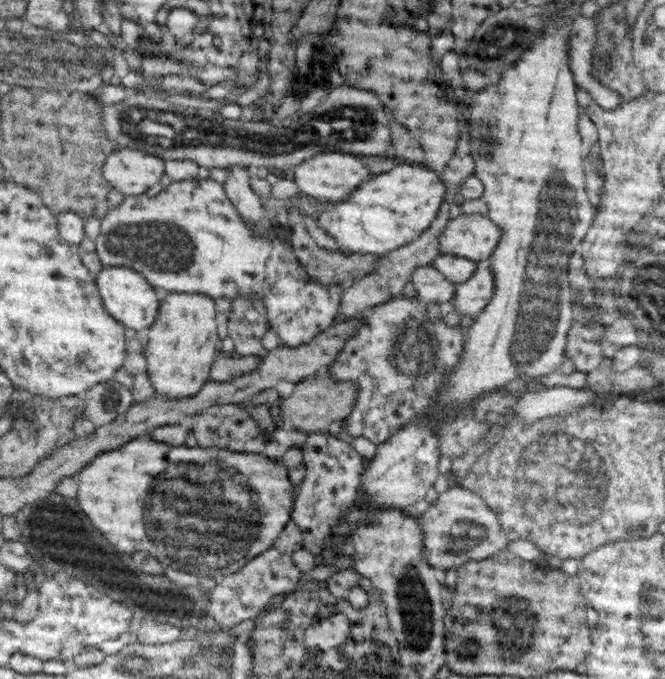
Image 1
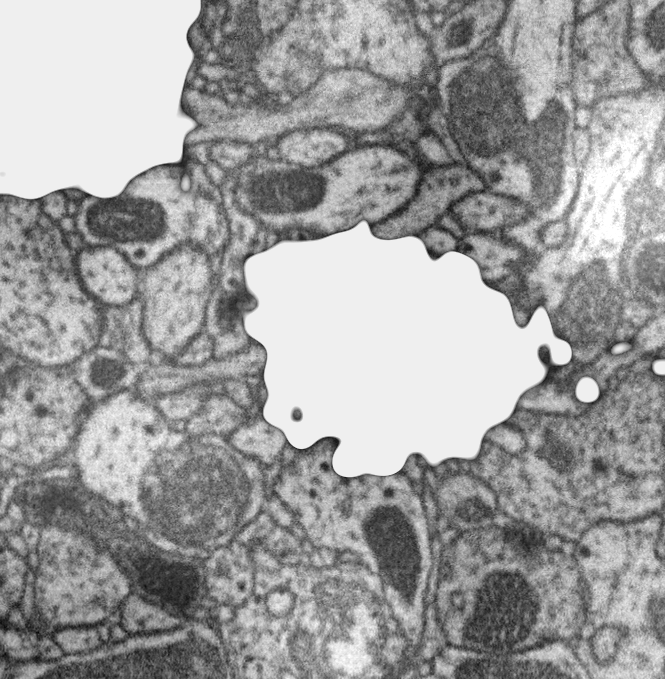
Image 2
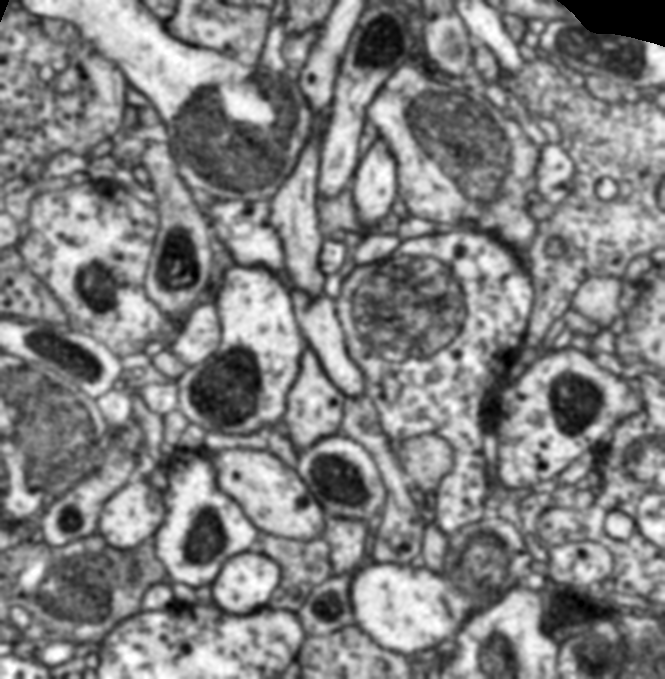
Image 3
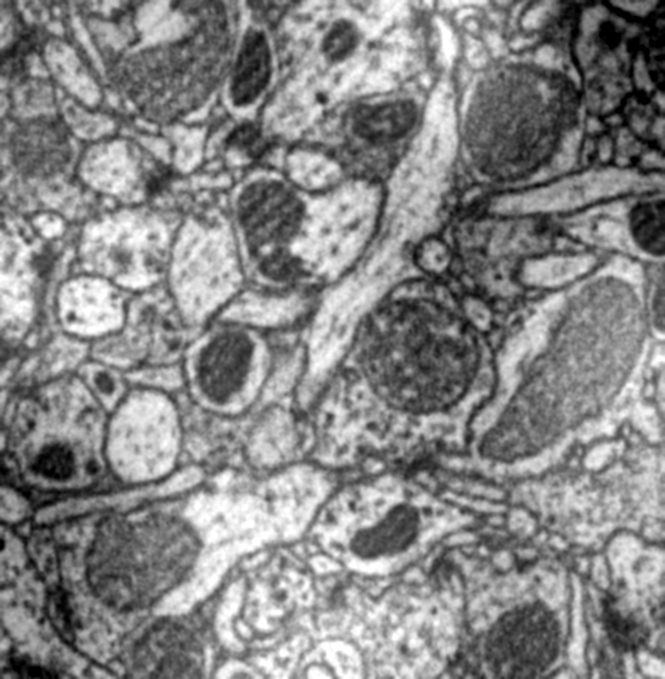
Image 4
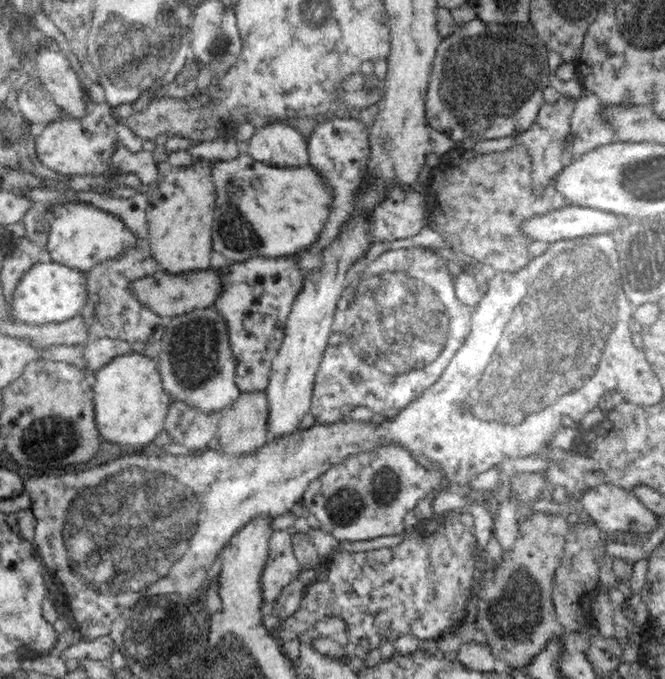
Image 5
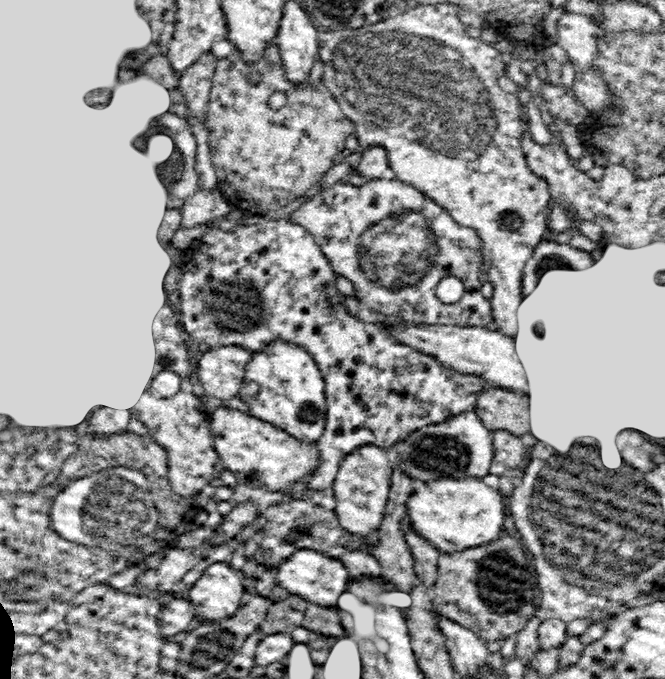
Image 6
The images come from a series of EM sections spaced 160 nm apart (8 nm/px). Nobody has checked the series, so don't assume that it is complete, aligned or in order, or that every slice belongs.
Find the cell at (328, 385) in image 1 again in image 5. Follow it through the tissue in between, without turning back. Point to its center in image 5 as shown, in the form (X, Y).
(242, 428)

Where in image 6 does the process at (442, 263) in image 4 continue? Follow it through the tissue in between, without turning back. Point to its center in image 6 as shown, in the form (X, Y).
(268, 280)

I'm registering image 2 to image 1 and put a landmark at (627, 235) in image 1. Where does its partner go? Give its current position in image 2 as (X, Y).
(616, 211)

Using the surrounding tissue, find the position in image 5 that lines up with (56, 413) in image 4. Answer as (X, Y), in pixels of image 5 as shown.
(37, 395)

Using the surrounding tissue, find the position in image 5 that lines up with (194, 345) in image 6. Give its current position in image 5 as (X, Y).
(298, 123)

